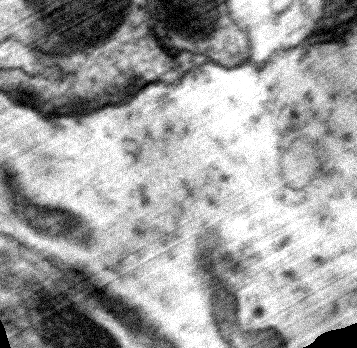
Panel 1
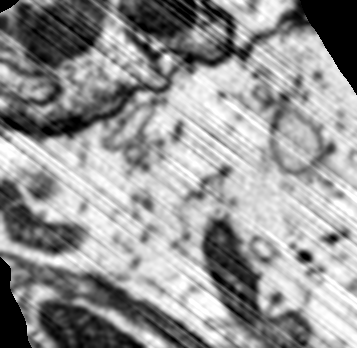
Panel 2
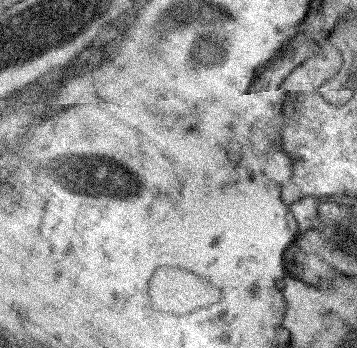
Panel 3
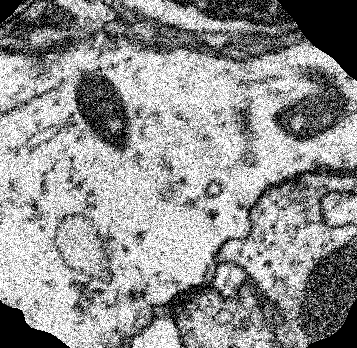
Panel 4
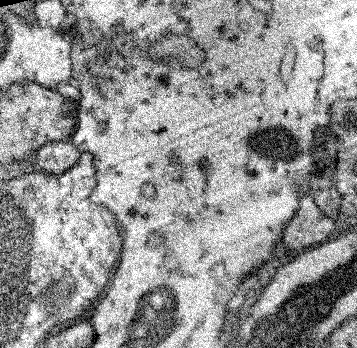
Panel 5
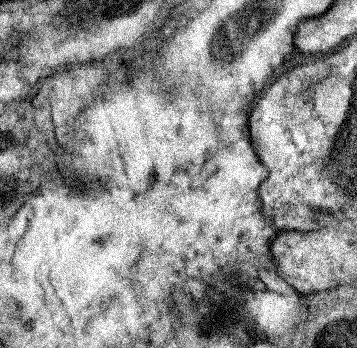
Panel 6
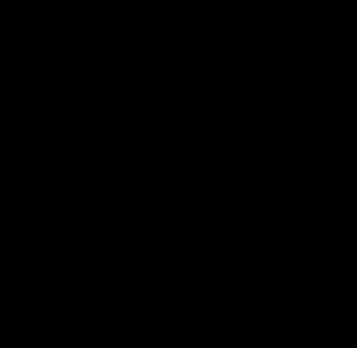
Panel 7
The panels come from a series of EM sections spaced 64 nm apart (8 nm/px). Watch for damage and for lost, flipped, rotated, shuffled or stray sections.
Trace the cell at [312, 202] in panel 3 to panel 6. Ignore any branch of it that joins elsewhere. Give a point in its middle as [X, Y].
[304, 219]

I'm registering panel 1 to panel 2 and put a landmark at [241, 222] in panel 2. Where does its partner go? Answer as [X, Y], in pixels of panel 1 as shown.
[234, 230]

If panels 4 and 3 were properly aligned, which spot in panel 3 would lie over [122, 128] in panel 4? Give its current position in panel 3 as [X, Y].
[126, 179]

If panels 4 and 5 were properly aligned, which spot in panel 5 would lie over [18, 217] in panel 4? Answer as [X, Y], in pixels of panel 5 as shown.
[231, 16]

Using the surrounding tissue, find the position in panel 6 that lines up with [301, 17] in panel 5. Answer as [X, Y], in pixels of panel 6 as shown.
[26, 302]

